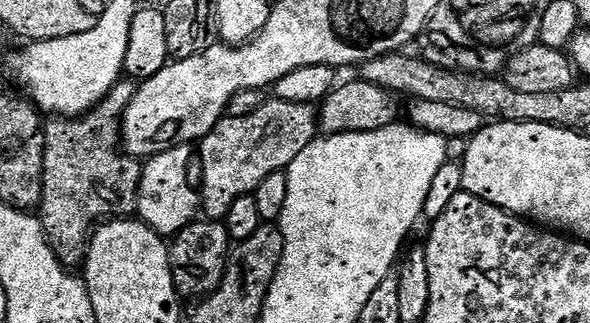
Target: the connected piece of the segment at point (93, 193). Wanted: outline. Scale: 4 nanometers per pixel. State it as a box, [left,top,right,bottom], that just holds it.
[38,78,142,270]

